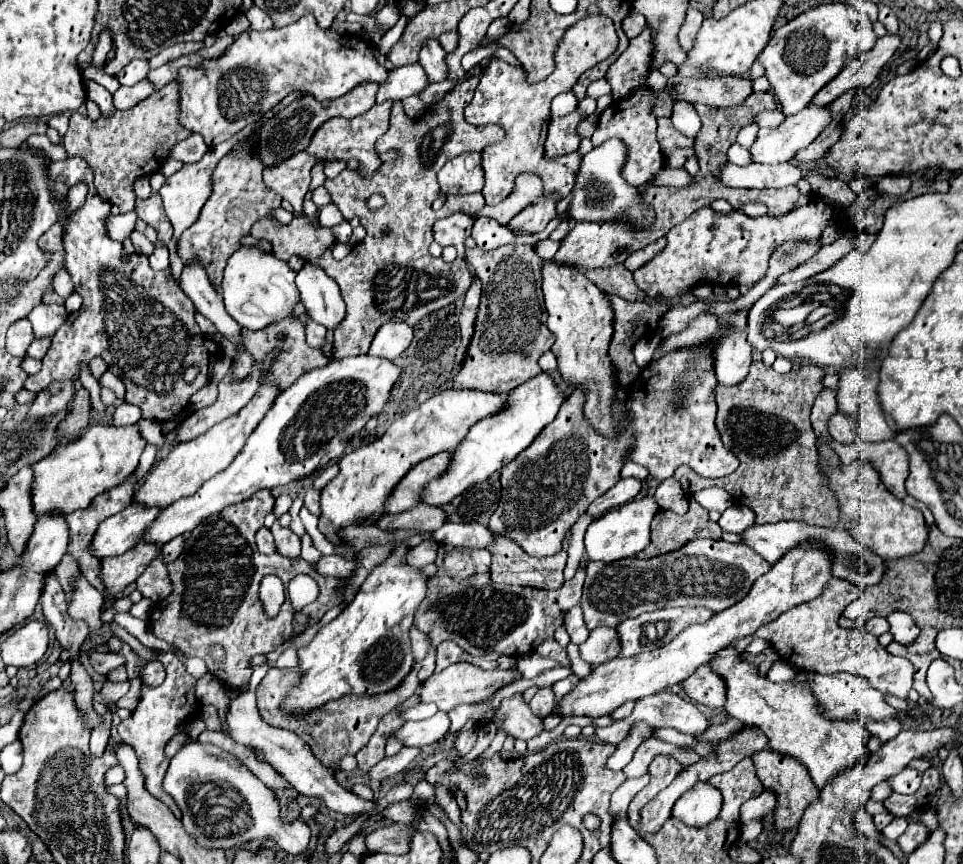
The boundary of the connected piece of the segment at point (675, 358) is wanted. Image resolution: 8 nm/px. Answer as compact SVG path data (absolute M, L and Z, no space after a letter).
M693 345L691 349L673 349L671 353L651 359L651 363L639 373L627 391L625 401L613 401L613 417L617 435L603 437L591 429L587 417L583 417L583 405L587 391L575 387L571 395L561 405L553 423L549 423L539 437L527 447L515 461L501 469L501 503L491 515L489 529L493 533L505 533L511 541L533 557L549 557L561 551L563 533L587 511L587 507L607 493L619 479L621 467L627 461L639 463L649 469L651 477L657 481L669 479L677 467L687 465L701 477L725 477L739 467L739 459L721 443L719 431L715 427L715 359L711 357L711 345Z

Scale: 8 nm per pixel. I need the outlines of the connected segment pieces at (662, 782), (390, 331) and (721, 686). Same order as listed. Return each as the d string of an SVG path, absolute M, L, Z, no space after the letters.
M661 755L653 759L651 769L649 769L649 773L651 773L649 785L643 787L643 789L639 791L639 795L637 795L637 797L631 801L631 805L629 805L629 823L631 823L631 827L637 829L639 809L641 809L645 803L649 803L661 789L665 789L665 787L671 783L671 779L679 773L679 769L681 769L679 763L673 761L673 759L667 759L667 757L661 757Z
M385 323L369 349L369 355L375 357L387 357L387 359L397 359L413 341L413 327L409 327L407 323Z
M707 663L683 681L683 689L691 699L711 709L721 709L727 701L727 685L723 677L715 673Z

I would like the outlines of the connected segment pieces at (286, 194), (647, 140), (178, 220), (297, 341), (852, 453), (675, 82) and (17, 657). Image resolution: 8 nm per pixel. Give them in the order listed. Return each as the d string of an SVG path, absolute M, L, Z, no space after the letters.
M303 151L295 153L295 157L289 157L287 161L281 161L275 169L263 169L263 183L293 205L293 215L303 215L301 207L311 181L309 171L315 163L317 159Z
M647 87L639 89L633 97L615 101L611 107L607 107L601 113L599 123L591 135L593 147L599 147L603 141L607 141L611 137L619 137L623 141L623 135L625 135L623 143L627 145L627 161L623 163L623 179L635 187L641 187L643 183L647 183L651 179L651 175L657 173L665 165L661 147L655 139L657 123L655 123L655 117L651 115L651 105L653 105L653 91Z
M247 127L247 129L243 129L241 133L237 133L233 139L229 139L229 141L225 141L225 143L219 143L219 145L215 145L213 149L209 149L207 151L207 155L199 161L199 163L193 163L193 165L185 165L181 171L177 171L175 175L171 175L171 177L167 177L167 181L163 183L163 187L159 189L159 195L163 197L163 207L165 207L165 213L167 213L167 217L169 217L169 221L171 221L171 225L173 225L173 237L179 241L179 237L181 237L181 233L187 229L187 227L191 227L193 223L195 223L195 219L199 217L199 211L201 211L201 207L205 205L205 201L207 201L207 197L211 195L211 171L215 169L215 165L217 165L217 161L239 141L239 139L243 139L247 133L251 133L251 129Z
M283 319L279 323L273 323L273 325L267 325L265 329L259 329L259 331L251 331L251 329L241 329L241 337L243 337L243 347L247 353L253 355L253 359L261 361L271 349L281 349L279 353L279 359L273 363L269 375L265 381L275 381L279 385L279 389L287 389L291 387L293 381L297 381L303 373L311 371L311 369L317 369L317 367L323 367L329 363L329 359L319 351L319 349L311 349L305 341L305 327L299 323L299 319Z
M857 439L853 445L837 445L835 441L829 443L839 455L843 465L851 465L851 461L857 459L867 459L877 469L885 487L895 497L903 499L907 495L905 479L909 475L909 461L907 461L907 453L895 439L883 443L863 443Z
M671 77L667 93L675 101L703 103L709 107L741 105L751 95L751 81L743 77L713 77L713 79L687 79Z
M29 619L25 625L15 629L15 633L3 643L1 657L5 665L31 667L47 651L47 625L37 619Z

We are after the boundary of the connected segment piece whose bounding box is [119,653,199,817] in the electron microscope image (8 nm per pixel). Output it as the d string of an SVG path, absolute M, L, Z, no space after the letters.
M159 653L159 661L163 663L163 667L167 671L165 681L159 687L149 687L145 683L141 685L141 699L139 699L133 715L119 723L119 737L121 737L123 743L127 743L127 745L131 745L135 749L135 753L139 757L139 767L141 767L141 771L145 775L147 791L153 797L157 797L159 801L167 803L167 807L175 813L175 817L181 817L179 807L175 805L175 801L161 787L161 781L163 781L167 765L169 765L169 759L165 759L163 747L177 733L177 723L183 721L183 719L189 719L191 715L197 713L199 703L197 703L195 691L193 691L195 677L191 677L185 671L185 665L177 657L173 657L171 653Z

